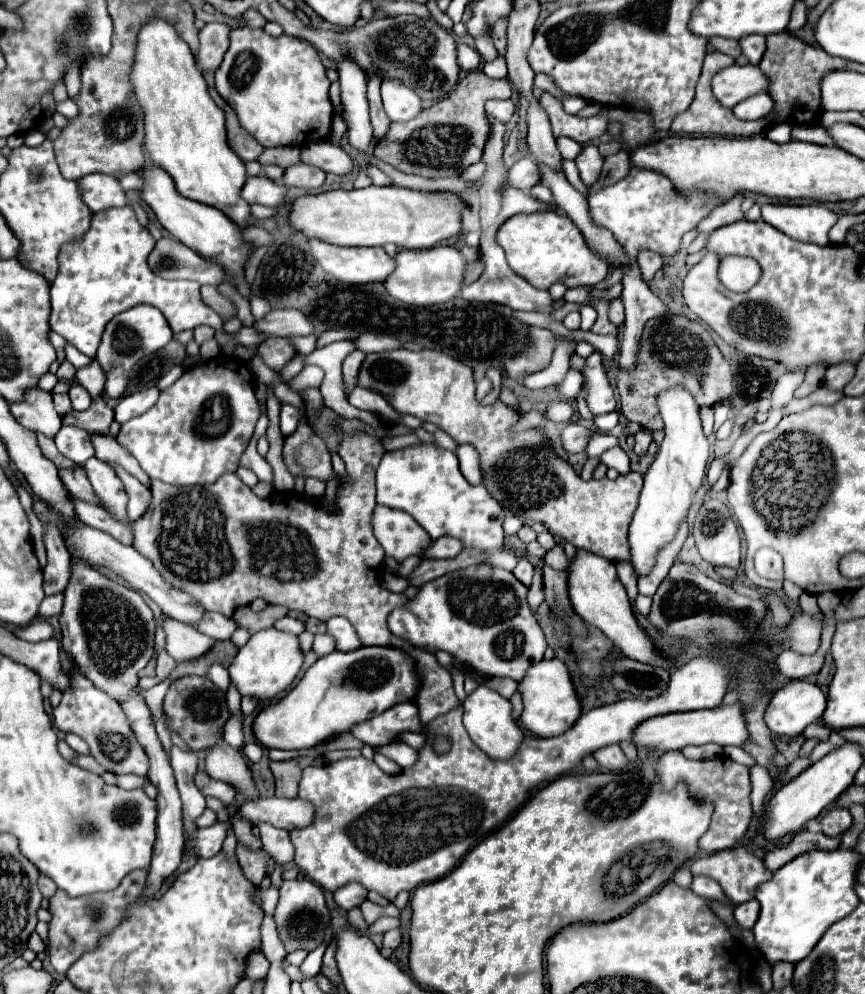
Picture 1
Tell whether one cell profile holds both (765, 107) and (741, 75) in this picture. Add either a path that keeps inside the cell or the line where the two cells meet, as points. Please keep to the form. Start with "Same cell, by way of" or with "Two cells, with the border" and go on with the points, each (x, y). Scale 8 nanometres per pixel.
Two cells, with the border (732, 109), (741, 100), (746, 100), (749, 96), (757, 94), (757, 92), (766, 92)

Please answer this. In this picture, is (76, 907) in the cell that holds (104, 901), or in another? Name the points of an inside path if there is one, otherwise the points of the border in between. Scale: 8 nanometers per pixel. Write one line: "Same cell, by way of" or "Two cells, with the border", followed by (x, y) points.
Same cell, by way of (89, 903)

